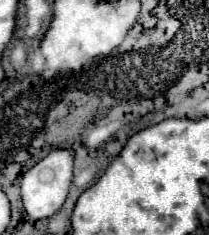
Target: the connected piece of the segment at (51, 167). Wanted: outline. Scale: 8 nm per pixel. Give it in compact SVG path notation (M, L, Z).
M58 149L22 177L22 203L32 219L46 219L64 205L72 181L72 163L74 153Z

